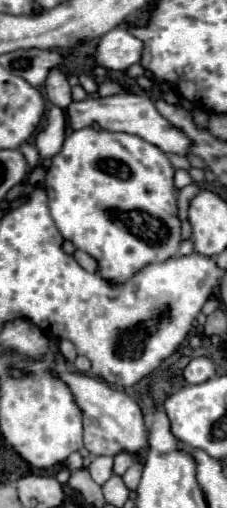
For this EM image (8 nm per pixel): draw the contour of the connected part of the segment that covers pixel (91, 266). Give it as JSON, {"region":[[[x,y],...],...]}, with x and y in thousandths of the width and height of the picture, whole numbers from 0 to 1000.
{"region":[[[330,492],[322,504],[330,504],[330,512],[348,516],[357,528],[374,528],[383,535],[427,535],[427,516],[392,500],[374,500],[366,492]]]}

